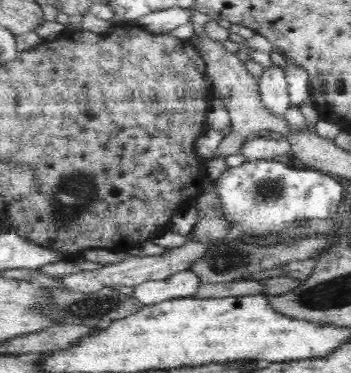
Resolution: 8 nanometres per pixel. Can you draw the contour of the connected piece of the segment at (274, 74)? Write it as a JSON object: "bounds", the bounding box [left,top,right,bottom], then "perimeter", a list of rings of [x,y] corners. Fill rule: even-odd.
{"bounds":[258,66,291,118],"perimeter":[[[269,66],[258,78],[262,106],[278,118],[284,116],[291,106],[285,71],[280,66]]]}

